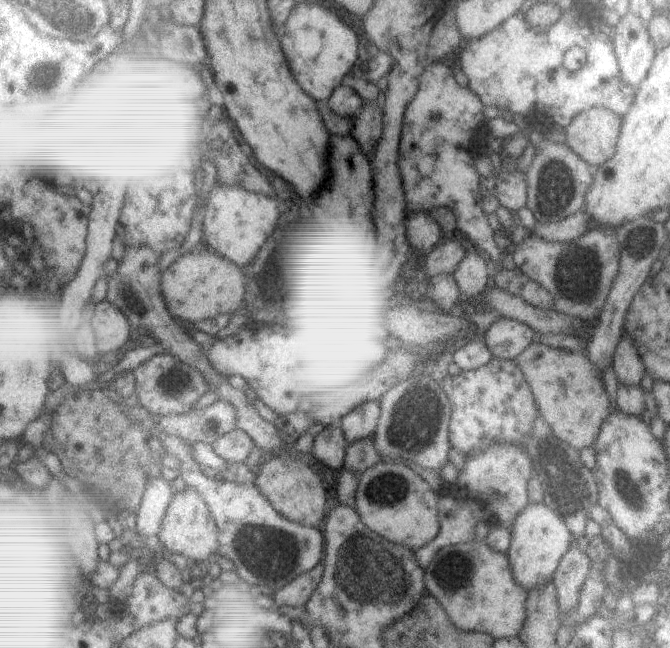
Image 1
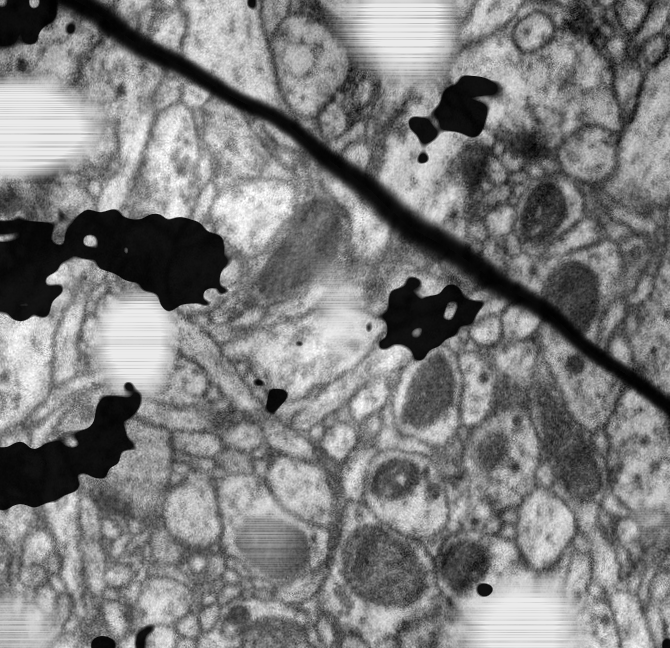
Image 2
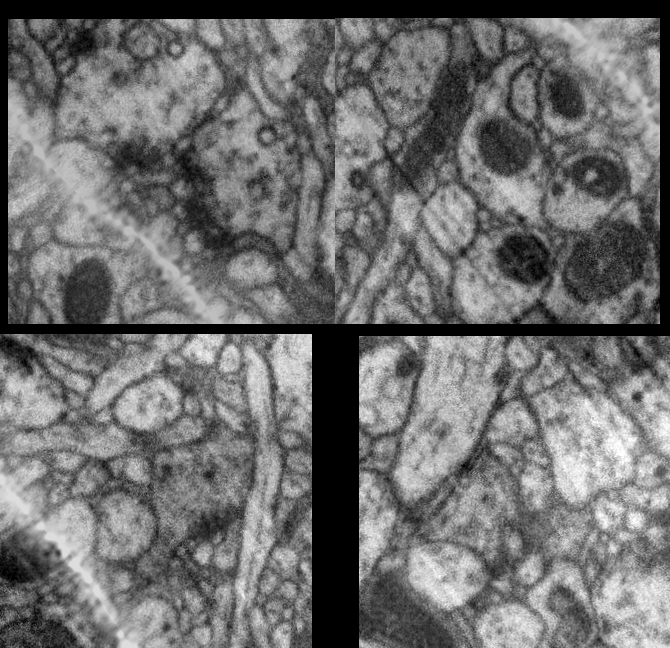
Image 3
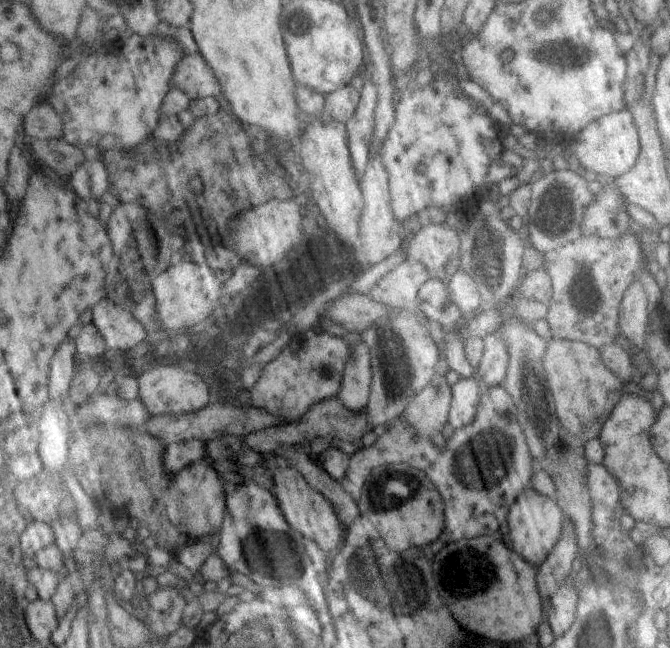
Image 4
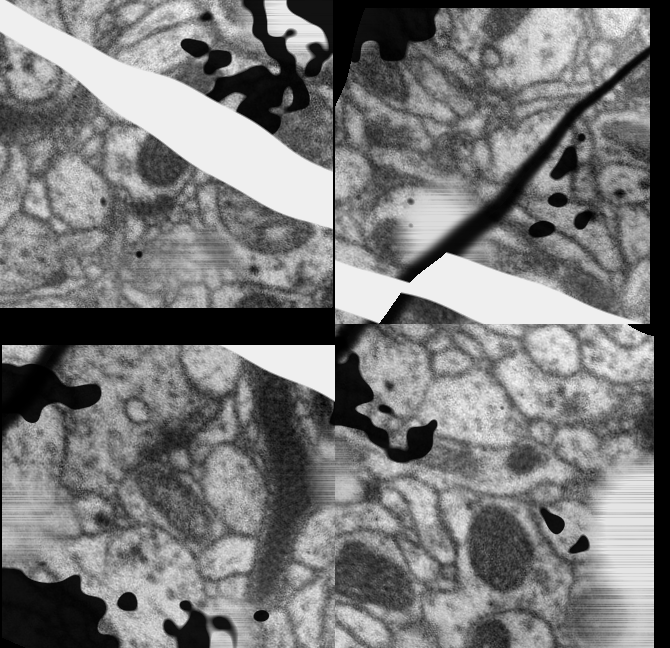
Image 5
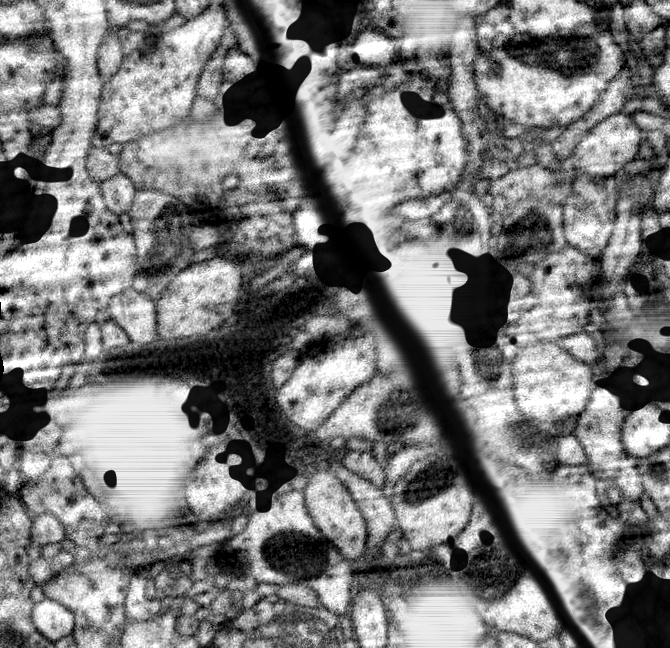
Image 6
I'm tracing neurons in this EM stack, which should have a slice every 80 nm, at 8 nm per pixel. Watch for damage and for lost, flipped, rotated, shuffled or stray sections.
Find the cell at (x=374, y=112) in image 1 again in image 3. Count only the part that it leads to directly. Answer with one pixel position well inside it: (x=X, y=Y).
(x=300, y=260)

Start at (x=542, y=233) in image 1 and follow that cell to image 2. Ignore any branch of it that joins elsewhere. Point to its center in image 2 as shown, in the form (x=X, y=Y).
(x=589, y=232)

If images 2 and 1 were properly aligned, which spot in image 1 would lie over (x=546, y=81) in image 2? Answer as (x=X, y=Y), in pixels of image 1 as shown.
(x=556, y=64)

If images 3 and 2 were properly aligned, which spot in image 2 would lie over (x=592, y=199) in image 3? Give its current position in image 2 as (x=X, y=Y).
(x=401, y=503)

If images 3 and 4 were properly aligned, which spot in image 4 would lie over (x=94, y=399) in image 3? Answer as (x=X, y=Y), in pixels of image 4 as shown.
(x=224, y=382)

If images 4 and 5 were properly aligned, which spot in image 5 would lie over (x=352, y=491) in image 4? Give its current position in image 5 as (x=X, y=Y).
(x=160, y=2)

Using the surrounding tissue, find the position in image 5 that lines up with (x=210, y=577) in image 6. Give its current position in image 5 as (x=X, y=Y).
(x=155, y=235)

